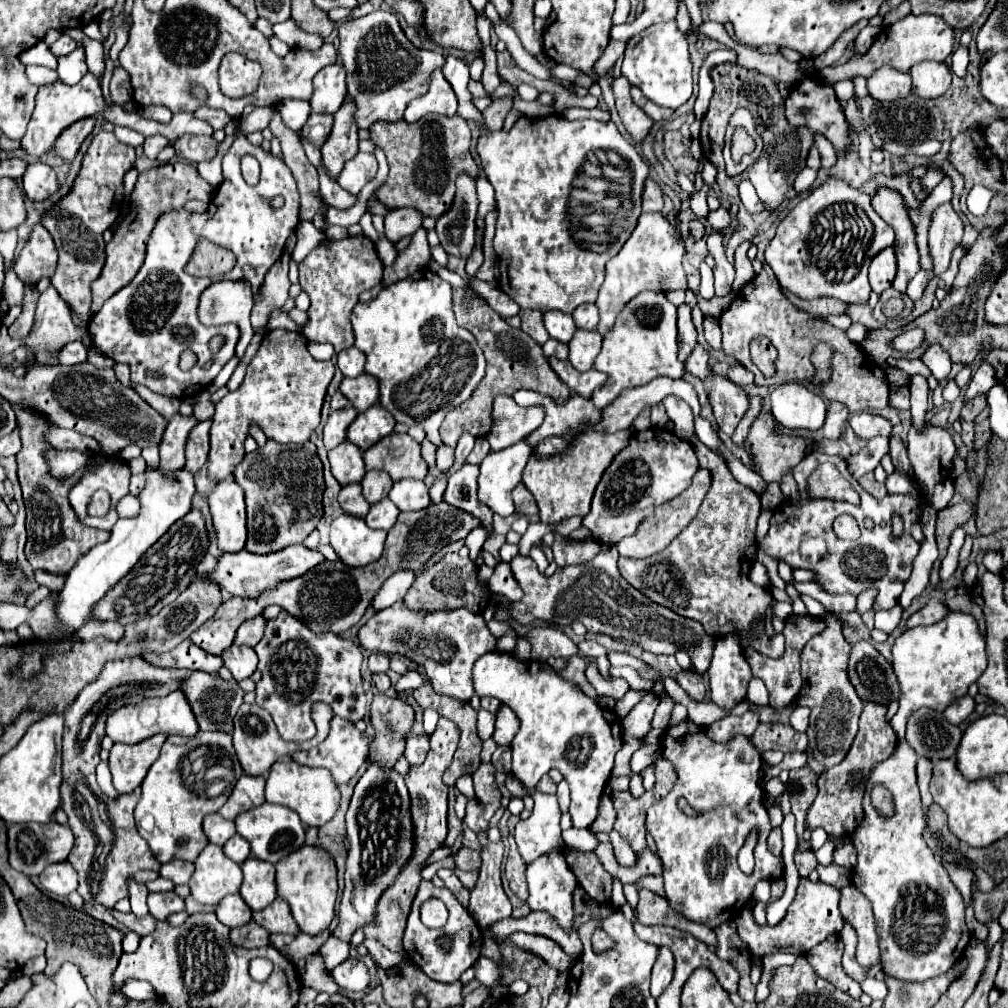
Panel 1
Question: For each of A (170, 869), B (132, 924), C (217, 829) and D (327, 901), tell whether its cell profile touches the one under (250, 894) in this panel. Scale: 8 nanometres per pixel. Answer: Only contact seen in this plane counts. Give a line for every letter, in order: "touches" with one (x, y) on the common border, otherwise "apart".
A: apart
B: apart
C: apart
D: touches (275, 881)

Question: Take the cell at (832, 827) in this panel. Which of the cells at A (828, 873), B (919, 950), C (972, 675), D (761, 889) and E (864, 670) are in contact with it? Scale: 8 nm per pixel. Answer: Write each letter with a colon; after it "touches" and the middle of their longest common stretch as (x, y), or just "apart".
A: apart
B: touches (888, 756)
C: touches (893, 730)
D: apart
E: touches (875, 703)

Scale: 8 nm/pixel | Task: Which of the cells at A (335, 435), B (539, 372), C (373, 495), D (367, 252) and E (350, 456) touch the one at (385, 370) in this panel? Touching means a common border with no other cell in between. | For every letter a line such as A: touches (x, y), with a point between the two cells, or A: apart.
A: apart
B: touches (453, 407)
C: apart
D: touches (351, 323)
E: apart

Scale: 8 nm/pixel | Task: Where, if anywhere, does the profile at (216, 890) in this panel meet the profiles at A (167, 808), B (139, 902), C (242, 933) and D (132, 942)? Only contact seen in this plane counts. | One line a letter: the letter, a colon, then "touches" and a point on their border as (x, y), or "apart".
A: touches (200, 853)
B: apart
C: apart
D: apart

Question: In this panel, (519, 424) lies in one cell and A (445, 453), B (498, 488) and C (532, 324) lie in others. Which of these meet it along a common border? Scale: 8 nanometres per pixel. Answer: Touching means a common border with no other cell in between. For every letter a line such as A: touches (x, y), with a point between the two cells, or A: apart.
A: apart
B: touches (506, 447)
C: apart

